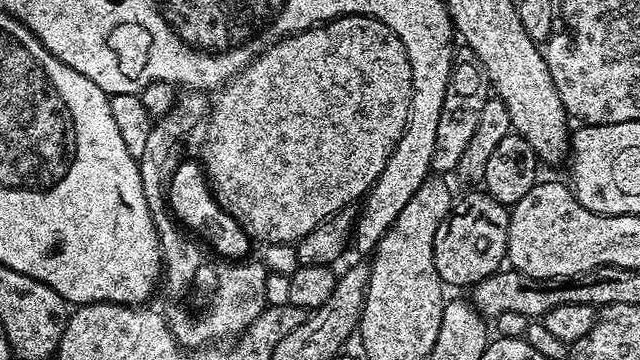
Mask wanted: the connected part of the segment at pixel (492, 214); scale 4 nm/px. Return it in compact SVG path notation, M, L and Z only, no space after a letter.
M487 192L472 194L455 203L433 240L434 264L445 287L471 288L505 265L504 257L508 254L508 212L507 205Z

